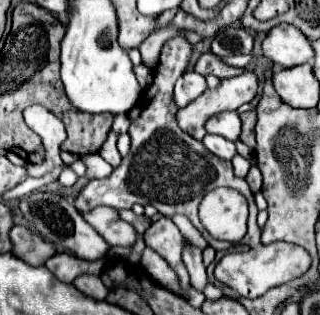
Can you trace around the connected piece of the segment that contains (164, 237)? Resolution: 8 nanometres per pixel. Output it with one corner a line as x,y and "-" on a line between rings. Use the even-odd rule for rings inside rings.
169,217
157,219
153,225
145,231
143,238
146,246
157,251
173,271
177,271
181,287
189,287
189,273
183,261
181,261
181,251
183,251
183,235
177,229
177,225

